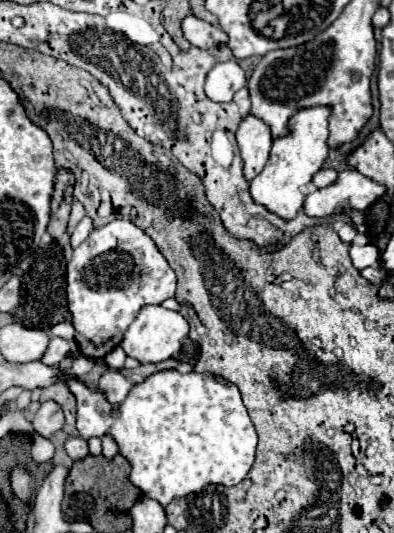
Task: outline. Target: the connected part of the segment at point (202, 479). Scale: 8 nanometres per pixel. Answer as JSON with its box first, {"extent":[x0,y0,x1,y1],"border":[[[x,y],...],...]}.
{"extent":[69,372,258,506],"border":[[[157,372],[145,382],[131,388],[119,410],[111,410],[109,402],[99,390],[91,390],[79,380],[71,380],[69,388],[77,398],[77,430],[81,438],[87,440],[91,436],[101,438],[103,434],[111,434],[119,444],[119,452],[129,460],[133,468],[131,482],[141,488],[143,494],[157,500],[161,506],[167,506],[177,496],[199,492],[207,484],[235,486],[247,476],[253,466],[255,446],[258,442],[257,432],[247,416],[239,390],[223,378],[199,372]]]}

